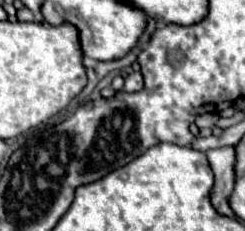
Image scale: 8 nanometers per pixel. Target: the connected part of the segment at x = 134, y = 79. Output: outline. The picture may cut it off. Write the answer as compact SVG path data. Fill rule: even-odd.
M130 73L126 77L126 83L124 83L124 91L126 93L134 93L134 91L140 91L144 87L144 81L142 81L142 73Z

